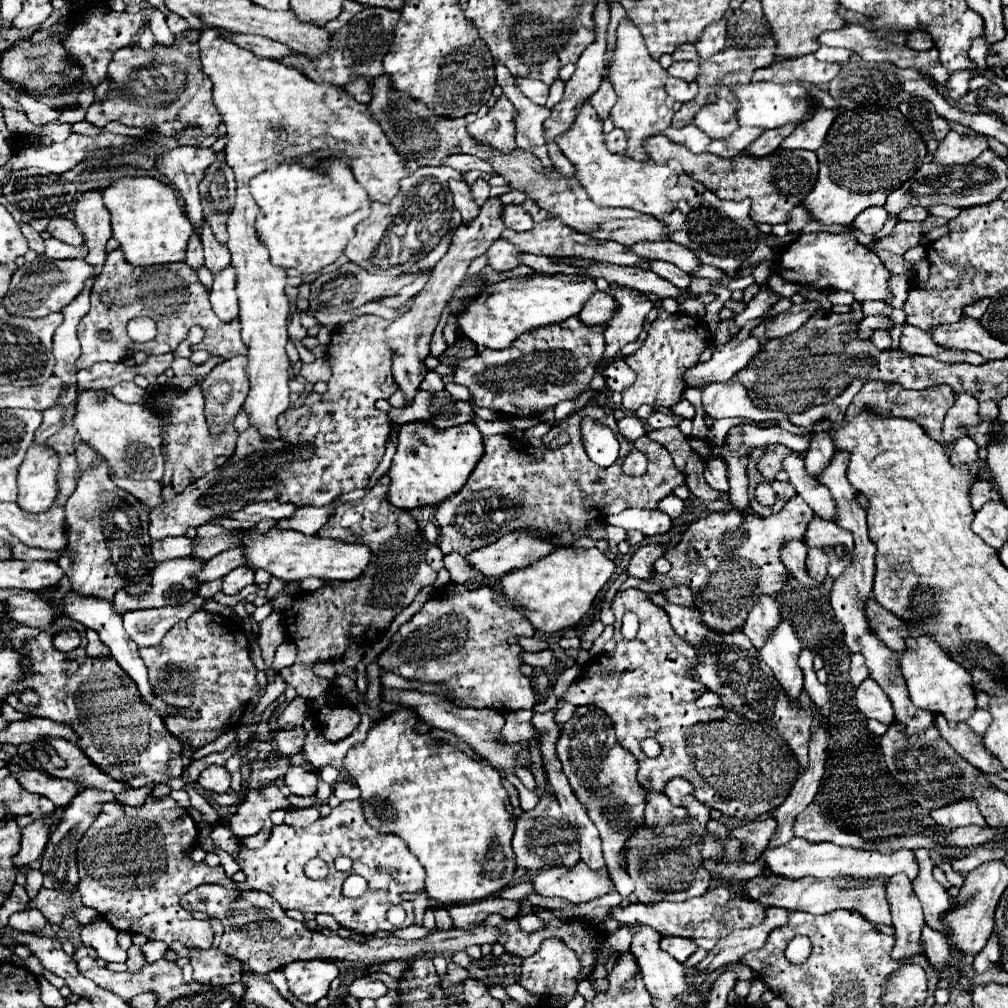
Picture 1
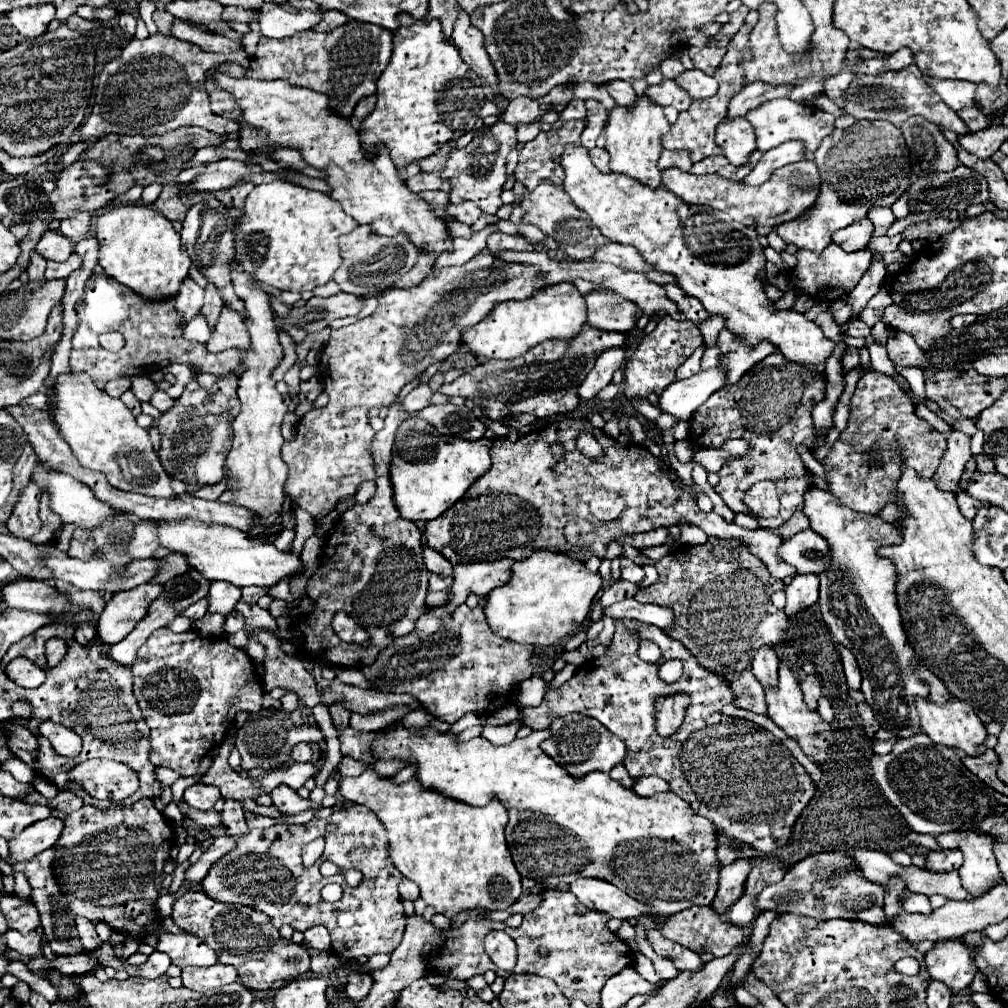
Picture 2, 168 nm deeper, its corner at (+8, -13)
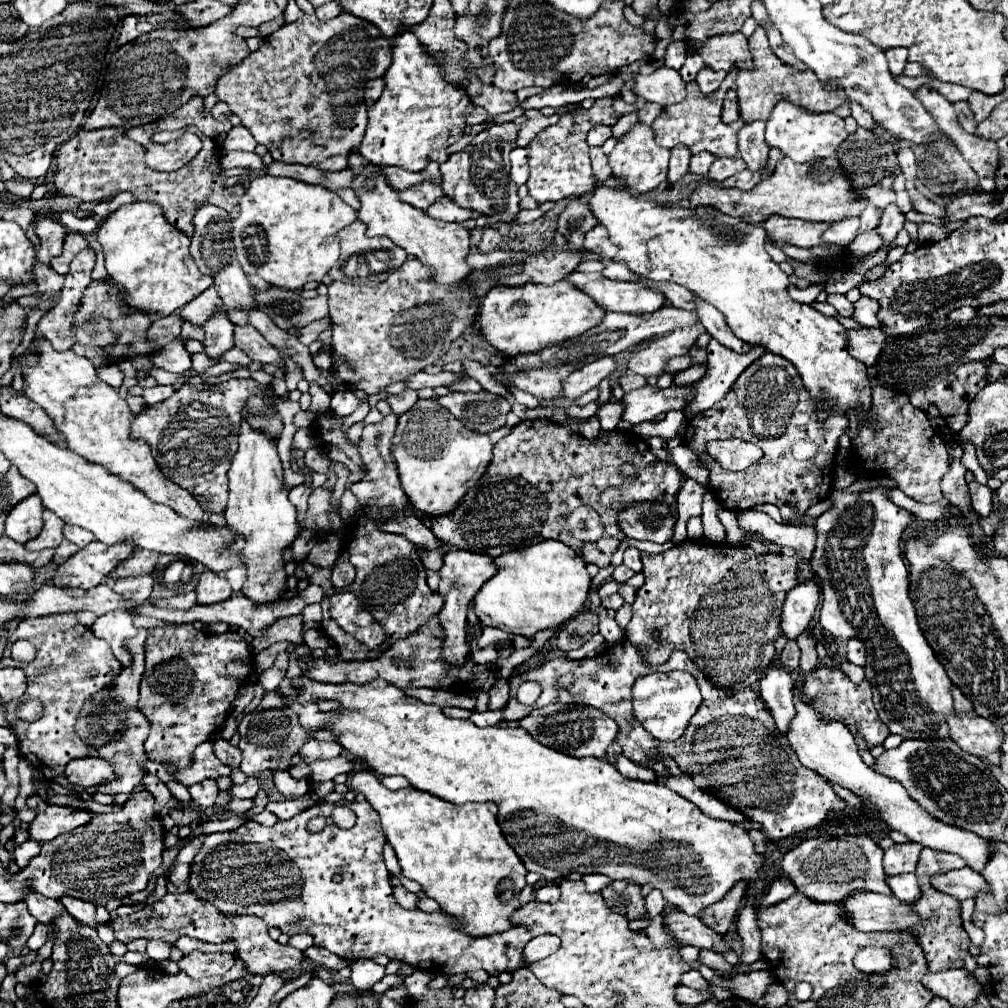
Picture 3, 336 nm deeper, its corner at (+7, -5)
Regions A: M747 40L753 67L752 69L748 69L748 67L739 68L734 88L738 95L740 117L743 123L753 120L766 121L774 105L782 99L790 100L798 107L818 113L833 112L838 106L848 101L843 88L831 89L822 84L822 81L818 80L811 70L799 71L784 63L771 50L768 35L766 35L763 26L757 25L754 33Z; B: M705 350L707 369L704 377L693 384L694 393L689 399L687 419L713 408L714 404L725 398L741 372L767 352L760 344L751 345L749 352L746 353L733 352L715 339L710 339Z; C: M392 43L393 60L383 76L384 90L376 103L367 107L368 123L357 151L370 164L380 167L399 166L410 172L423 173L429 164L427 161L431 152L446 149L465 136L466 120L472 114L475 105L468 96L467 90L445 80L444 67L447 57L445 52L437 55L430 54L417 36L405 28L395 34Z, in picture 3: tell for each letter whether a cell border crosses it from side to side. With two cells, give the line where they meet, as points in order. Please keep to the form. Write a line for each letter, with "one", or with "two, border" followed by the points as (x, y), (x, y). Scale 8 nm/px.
A: one
B: one
C: one

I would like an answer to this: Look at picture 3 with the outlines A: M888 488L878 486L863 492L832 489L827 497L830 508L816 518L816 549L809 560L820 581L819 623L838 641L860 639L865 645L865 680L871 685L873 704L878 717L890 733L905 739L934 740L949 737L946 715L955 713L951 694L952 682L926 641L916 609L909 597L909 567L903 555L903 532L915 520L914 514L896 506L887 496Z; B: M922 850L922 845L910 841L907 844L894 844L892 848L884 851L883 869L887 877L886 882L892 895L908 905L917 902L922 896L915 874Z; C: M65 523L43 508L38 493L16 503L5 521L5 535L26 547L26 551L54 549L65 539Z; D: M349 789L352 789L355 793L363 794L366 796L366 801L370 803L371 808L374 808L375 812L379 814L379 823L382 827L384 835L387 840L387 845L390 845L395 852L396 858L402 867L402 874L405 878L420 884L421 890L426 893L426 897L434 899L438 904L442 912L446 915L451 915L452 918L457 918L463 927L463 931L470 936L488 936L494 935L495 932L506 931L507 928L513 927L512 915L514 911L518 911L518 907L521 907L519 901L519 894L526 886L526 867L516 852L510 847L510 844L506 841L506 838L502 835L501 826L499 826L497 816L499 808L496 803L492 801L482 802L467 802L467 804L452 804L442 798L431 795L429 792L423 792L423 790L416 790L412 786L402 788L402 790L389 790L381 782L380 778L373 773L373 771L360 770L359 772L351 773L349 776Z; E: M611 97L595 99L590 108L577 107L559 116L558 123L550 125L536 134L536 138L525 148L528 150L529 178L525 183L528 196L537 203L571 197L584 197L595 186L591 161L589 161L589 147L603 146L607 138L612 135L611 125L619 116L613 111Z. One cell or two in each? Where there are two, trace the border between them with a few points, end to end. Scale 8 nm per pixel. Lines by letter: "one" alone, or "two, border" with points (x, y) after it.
A: one
B: two, border (914, 873), (905, 872), (887, 877)
C: two, border (44, 508), (41, 530), (32, 539), (23, 544)
D: one
E: two, border (610, 125), (594, 125), (586, 134), (586, 143), (589, 146)

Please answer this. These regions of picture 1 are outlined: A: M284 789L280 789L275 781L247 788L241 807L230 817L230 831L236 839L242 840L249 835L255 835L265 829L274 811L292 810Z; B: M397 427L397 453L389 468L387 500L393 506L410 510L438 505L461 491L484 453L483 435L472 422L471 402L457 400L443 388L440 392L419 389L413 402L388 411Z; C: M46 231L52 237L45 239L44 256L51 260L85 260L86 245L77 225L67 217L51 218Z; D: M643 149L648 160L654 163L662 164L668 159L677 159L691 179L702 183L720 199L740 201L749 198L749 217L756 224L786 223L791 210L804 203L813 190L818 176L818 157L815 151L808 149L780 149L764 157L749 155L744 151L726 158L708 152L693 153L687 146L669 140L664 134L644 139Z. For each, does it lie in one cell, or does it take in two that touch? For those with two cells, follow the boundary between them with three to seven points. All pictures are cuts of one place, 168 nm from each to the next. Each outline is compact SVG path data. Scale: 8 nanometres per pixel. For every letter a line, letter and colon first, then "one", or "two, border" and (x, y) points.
A: one
B: two, border (471, 422), (463, 422), (440, 429), (423, 421), (412, 421), (400, 424), (397, 427)
C: two, border (52, 237), (56, 237), (68, 244), (83, 244)
D: one

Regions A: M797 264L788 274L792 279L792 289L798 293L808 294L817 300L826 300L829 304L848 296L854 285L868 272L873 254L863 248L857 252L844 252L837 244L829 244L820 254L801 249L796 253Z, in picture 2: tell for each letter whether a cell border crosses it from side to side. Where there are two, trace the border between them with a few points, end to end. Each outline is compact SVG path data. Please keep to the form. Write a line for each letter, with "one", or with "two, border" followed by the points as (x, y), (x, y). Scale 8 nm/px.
A: one

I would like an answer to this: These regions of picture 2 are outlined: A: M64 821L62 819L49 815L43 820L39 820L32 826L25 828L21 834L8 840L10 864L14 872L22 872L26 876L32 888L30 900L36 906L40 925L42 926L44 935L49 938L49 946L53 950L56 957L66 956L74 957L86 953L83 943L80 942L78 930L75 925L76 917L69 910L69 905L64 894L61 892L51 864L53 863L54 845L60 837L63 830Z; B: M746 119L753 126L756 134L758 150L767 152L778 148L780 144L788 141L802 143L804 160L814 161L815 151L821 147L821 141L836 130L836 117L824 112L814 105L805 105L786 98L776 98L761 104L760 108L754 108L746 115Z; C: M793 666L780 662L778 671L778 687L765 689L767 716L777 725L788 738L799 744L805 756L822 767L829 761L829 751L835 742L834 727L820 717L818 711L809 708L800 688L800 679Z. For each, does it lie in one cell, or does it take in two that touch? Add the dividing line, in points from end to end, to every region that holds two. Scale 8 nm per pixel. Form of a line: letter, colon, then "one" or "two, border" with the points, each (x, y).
A: two, border (53, 847), (44, 849), (30, 859), (10, 863)
B: one
C: one

